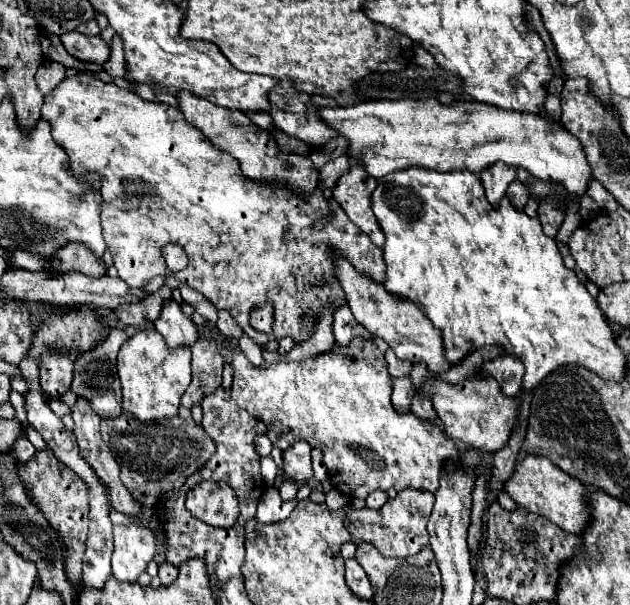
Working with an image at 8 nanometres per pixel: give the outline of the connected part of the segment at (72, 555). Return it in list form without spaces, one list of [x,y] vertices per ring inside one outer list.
[[[50,449],[36,451],[32,459],[20,471],[24,483],[32,487],[32,503],[38,505],[50,525],[64,537],[68,547],[66,557],[66,579],[76,587],[80,583],[80,569],[84,557],[84,541],[88,535],[88,511],[90,511],[90,491],[84,479],[80,479],[70,467],[60,463]]]

